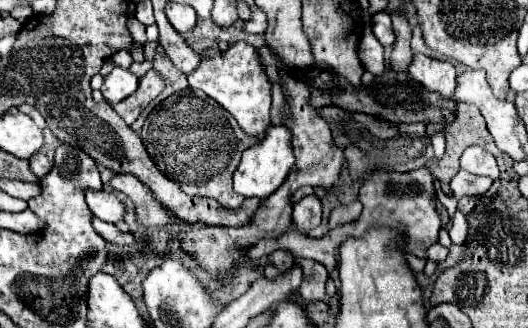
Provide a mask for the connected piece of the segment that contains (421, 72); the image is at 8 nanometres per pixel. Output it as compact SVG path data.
M414 54L408 72L430 92L440 92L446 98L454 94L458 74L450 62L442 62L426 54Z

